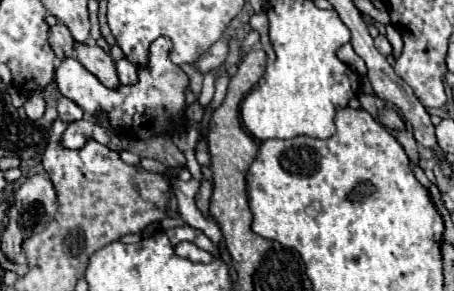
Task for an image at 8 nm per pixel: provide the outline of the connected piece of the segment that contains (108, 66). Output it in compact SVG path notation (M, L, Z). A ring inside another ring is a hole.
M76 42L74 46L78 62L82 62L82 66L86 66L86 70L90 70L104 86L116 88L120 84L112 56L104 52L96 42L84 42L84 44Z

